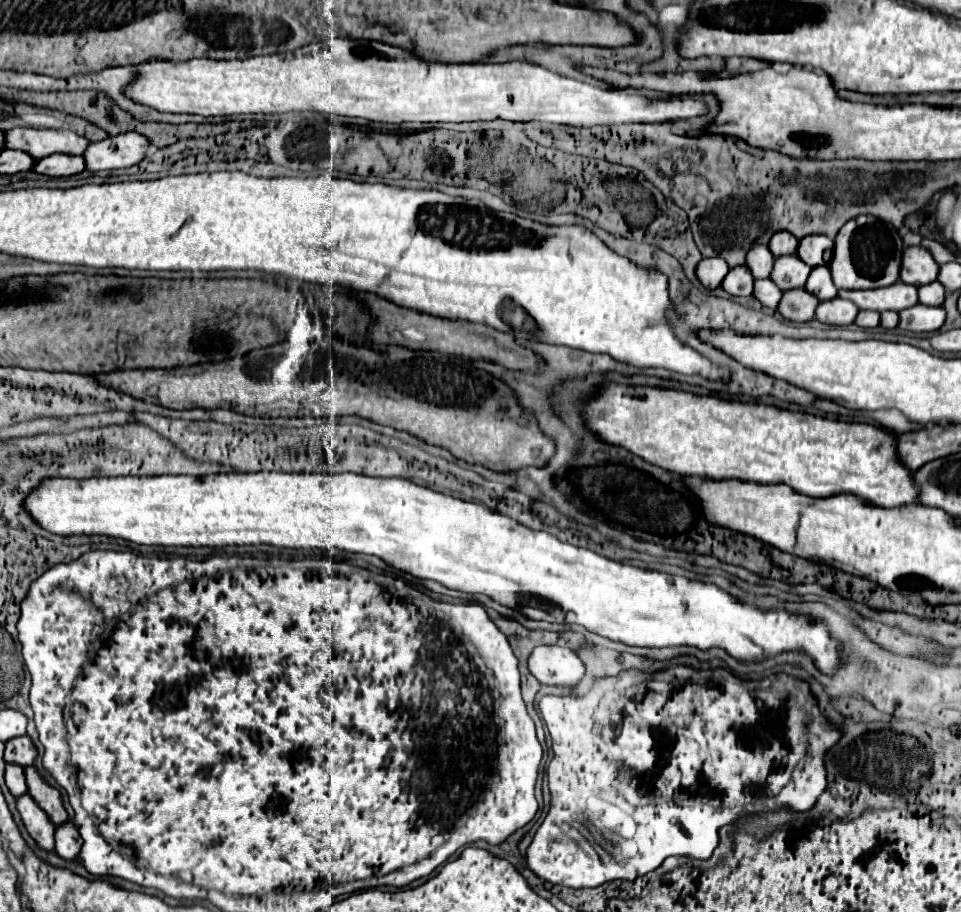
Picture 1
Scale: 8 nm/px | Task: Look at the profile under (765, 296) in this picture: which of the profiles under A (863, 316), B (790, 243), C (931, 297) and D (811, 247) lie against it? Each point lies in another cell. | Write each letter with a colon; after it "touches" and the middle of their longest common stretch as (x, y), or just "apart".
A: apart
B: apart
C: apart
D: apart

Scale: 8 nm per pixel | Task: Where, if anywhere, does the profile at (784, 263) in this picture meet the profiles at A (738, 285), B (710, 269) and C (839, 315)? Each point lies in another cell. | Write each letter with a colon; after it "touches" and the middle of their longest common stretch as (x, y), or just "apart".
A: apart
B: apart
C: apart

